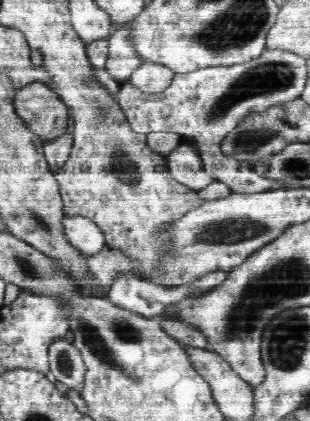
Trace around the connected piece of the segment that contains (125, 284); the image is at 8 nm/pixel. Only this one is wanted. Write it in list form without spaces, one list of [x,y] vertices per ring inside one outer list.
[[[120,275],[109,289],[108,298],[119,308],[154,317],[162,314],[171,303],[186,298],[186,289],[166,288],[148,279]]]

